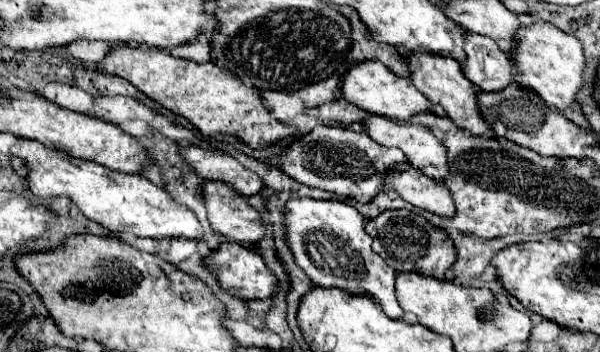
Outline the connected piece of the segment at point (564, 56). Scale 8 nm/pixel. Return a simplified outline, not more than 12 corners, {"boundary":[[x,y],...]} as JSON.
{"boundary":[[546,22],[520,30],[516,84],[576,104],[584,50]]}

